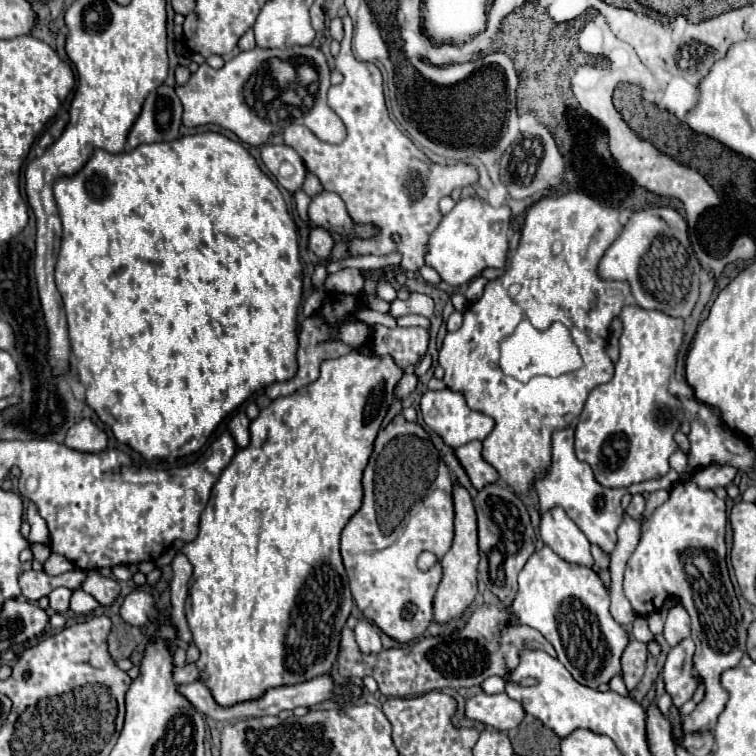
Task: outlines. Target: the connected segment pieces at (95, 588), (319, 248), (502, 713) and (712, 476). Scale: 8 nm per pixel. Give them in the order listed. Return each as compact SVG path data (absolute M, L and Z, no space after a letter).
M95 570L87 572L87 580L83 582L83 590L89 592L101 606L111 606L121 594L121 586L113 578L101 578Z
M311 228L311 234L309 234L309 246L311 250L315 252L317 258L329 258L331 252L333 252L333 238L327 230L323 228Z
M479 692L477 696L467 700L465 714L467 714L467 718L479 720L497 730L517 728L519 722L525 718L523 706L519 702L515 702L513 698L509 698L505 692L501 692L501 694Z
M711 464L707 468L699 468L693 474L693 482L699 484L701 488L717 488L717 486L729 486L733 478L737 476L737 470L733 466L721 466L721 464Z

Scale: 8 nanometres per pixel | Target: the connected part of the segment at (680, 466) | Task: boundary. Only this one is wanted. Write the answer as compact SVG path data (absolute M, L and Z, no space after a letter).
M677 450L677 452L670 457L669 464L670 467L679 472L679 474L683 474L685 468L687 468L687 456L685 456L681 450Z

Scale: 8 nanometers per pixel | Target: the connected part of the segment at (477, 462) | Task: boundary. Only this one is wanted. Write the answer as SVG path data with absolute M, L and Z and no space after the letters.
M477 440L469 442L465 446L459 446L455 450L455 454L457 454L459 462L463 464L463 468L467 470L475 490L483 490L485 486L497 484L497 480L499 480L499 472L483 458L481 452L483 452L483 446Z

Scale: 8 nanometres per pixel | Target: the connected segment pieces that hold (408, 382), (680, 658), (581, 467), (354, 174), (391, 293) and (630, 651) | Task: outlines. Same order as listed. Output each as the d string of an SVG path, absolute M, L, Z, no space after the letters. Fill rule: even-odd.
M403 376L399 382L399 390L397 390L397 398L405 398L409 396L417 386L417 376Z
M685 638L675 648L671 648L663 666L665 688L671 694L673 704L677 708L681 708L687 700L691 700L697 686L701 684L699 674L695 674L693 654L695 654L695 644L691 638Z
M567 426L563 430L555 430L551 442L551 466L547 472L535 480L535 490L539 494L541 512L551 510L553 506L561 506L567 516L579 526L579 530L589 538L591 544L599 544L605 552L613 552L615 548L615 530L623 520L621 498L627 494L625 488L605 488L595 482L591 466L587 462L579 462L575 458L575 430Z
M345 16L343 26L345 38L341 42L341 52L337 54L337 70L343 74L343 82L329 88L327 104L347 126L347 138L341 144L331 146L321 142L311 130L291 124L283 134L285 144L303 158L305 168L319 178L327 192L341 196L355 222L371 222L379 226L381 234L377 238L361 240L359 244L357 240L347 238L351 256L391 254L399 250L403 260L399 266L389 266L389 272L419 270L425 264L427 238L443 218L439 212L439 200L449 196L455 188L473 186L479 180L479 172L471 162L435 164L393 124L385 106L383 76L379 68L353 56L353 20ZM393 234L399 234L399 242L393 240Z
M379 280L379 282L375 284L375 288L377 288L377 294L379 294L383 300L387 300L387 302L393 302L393 300L395 300L395 288L393 288L387 280Z
M631 638L621 658L621 676L623 676L627 690L633 690L639 684L643 670L645 670L645 660L647 660L647 646Z

